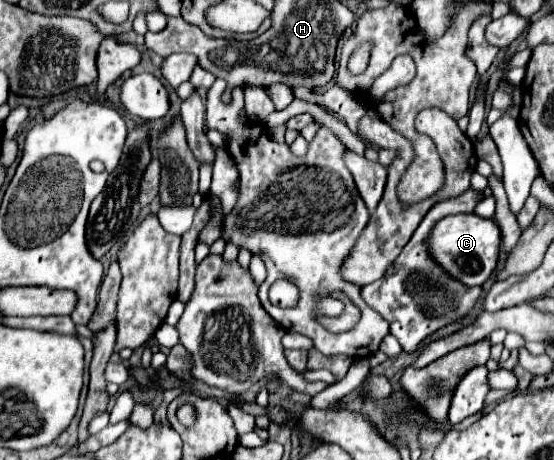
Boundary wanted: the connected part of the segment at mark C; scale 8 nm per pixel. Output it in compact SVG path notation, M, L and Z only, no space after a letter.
M476 213L448 215L432 227L432 237L428 239L428 253L432 259L460 283L474 287L482 285L494 271L498 261L500 229L492 219L482 219Z

